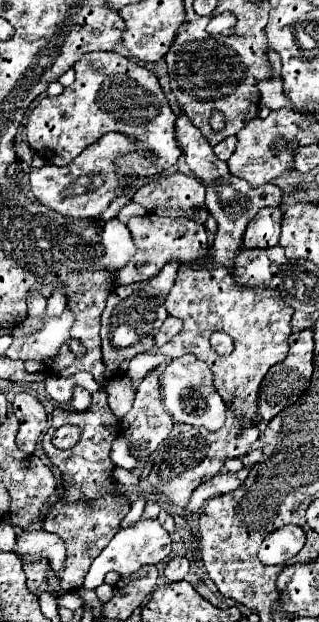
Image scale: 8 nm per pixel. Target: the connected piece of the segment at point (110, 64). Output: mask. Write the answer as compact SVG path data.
M117 52L83 54L73 64L73 70L75 70L75 82L69 88L65 88L61 96L39 100L39 104L27 116L27 126L25 126L27 142L39 156L43 156L49 164L71 164L91 144L91 140L95 140L95 136L103 136L107 132L121 132L121 134L127 134L142 142L144 151L154 153L156 160L153 162L146 158L143 152L137 151L119 155L116 159L116 170L120 174L150 177L163 173L176 164L181 156L181 150L177 146L177 140L173 138L173 112L159 86L157 76L151 70L131 62L129 58Z

